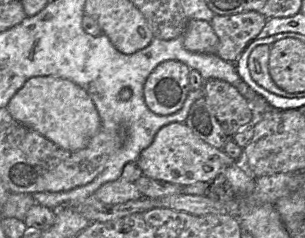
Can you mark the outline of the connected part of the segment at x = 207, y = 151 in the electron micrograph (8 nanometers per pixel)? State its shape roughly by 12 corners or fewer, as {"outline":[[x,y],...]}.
{"outline":[[185,123],[162,127],[138,162],[143,175],[181,186],[224,176],[235,197],[254,176]]}

